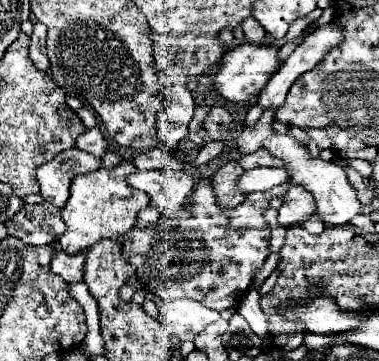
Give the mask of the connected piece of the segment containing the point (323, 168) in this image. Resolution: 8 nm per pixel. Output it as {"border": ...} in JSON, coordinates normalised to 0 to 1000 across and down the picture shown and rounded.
{"border":[[[718,371],[712,382],[697,388],[697,410],[723,432],[723,438],[744,438],[760,465],[770,471],[770,504],[781,510],[797,510],[834,554],[834,587],[844,598],[850,615],[860,620],[913,620],[923,615],[934,598],[950,593],[955,582],[955,560],[945,554],[945,526],[923,510],[913,476],[902,460],[881,454],[881,449],[855,449],[844,438],[834,443],[818,443],[818,427],[813,427],[813,410],[776,393],[776,382],[765,377],[734,377],[734,371]]]}

